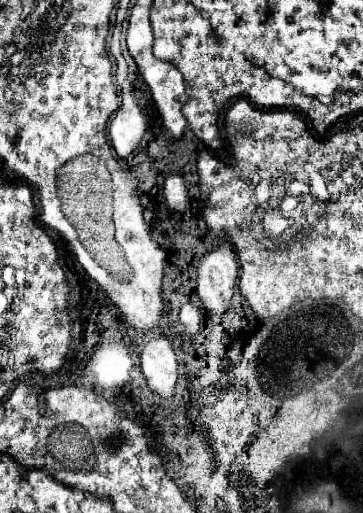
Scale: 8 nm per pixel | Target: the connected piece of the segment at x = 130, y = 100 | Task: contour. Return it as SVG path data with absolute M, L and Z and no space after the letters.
M115 77L114 85L117 89L119 107L108 125L108 135L118 157L126 159L138 147L138 143L146 133L146 117L142 107L136 103L135 97L128 95L128 91L121 92Z

